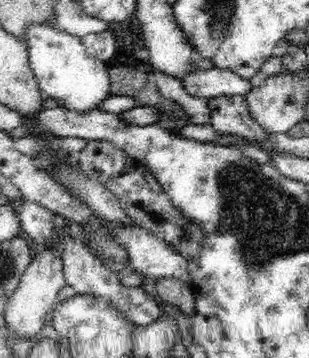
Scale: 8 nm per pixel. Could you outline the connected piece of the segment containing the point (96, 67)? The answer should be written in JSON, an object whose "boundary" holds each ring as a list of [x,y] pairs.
{"boundary":[[[30,26],[28,28],[28,59],[38,86],[49,100],[63,110],[72,110],[77,114],[100,110],[102,102],[110,95],[108,70],[104,63],[88,57],[82,37],[58,30],[50,26]]]}

